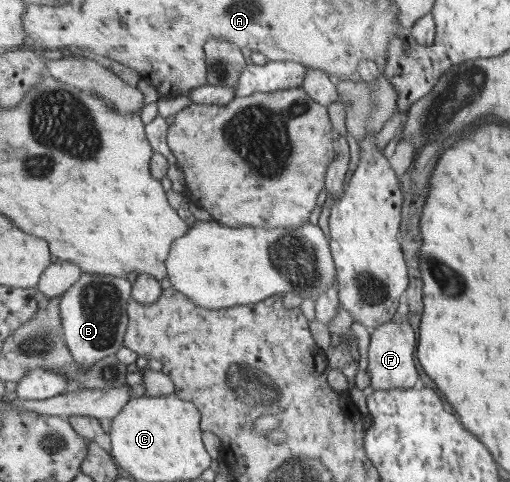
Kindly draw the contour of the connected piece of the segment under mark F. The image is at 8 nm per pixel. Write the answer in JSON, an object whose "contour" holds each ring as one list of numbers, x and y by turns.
{"contour":[[390,321,380,325,370,334,370,345,368,350,368,373,371,377,371,386,377,390,388,390,392,388,409,389,419,387,421,366,414,362,416,352,416,332,410,321]]}

